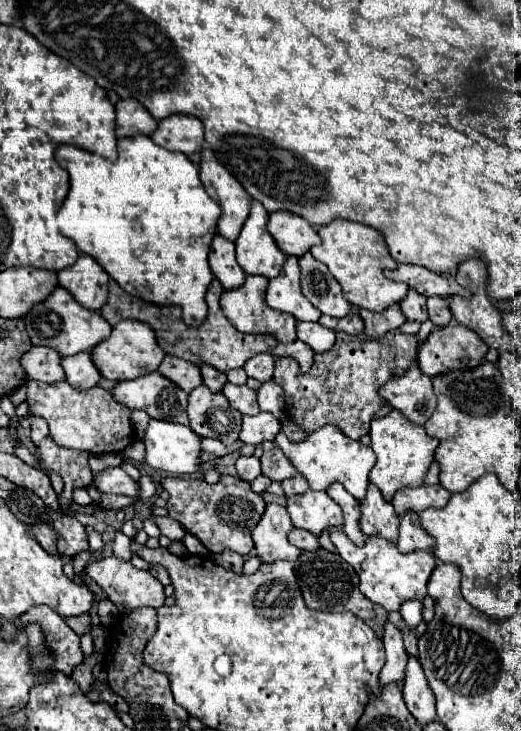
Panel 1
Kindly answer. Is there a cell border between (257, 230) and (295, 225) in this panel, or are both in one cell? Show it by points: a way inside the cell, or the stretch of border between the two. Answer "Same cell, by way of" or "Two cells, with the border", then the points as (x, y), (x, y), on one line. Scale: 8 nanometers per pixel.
Two cells, with the border (270, 213), (269, 221), (267, 224), (267, 230), (269, 231), (269, 234), (271, 234), (271, 236), (275, 239), (277, 246), (288, 256)

